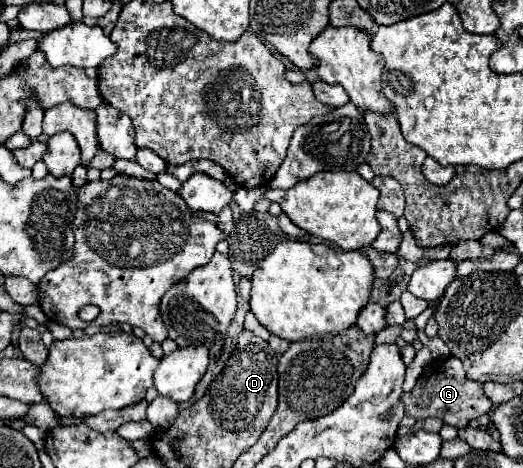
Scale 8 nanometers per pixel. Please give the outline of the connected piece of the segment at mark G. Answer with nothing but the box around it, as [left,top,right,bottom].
[402,357,492,429]

